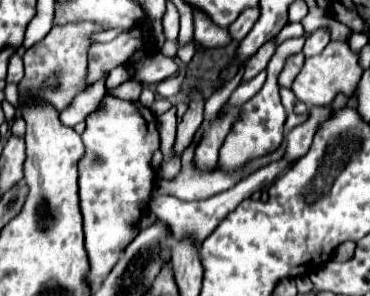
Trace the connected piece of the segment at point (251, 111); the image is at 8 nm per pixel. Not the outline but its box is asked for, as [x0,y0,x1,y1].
[217,39,305,173]

